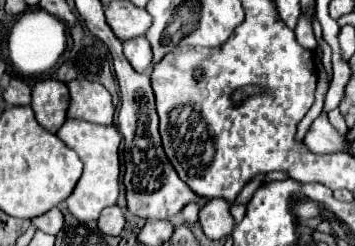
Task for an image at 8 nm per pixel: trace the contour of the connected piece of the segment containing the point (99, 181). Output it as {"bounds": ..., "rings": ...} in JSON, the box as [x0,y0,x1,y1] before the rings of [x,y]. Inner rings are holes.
{"bounds":[57,118,121,220],"rings":[[[67,118],[65,124],[57,130],[57,136],[77,152],[77,156],[83,162],[83,174],[67,198],[67,206],[77,220],[97,220],[101,210],[107,206],[117,204],[119,196],[119,144],[121,144],[121,134],[117,132],[115,126],[97,126],[91,122],[83,120],[73,120]]]}

